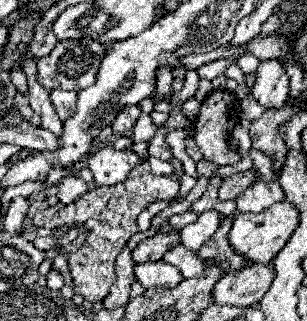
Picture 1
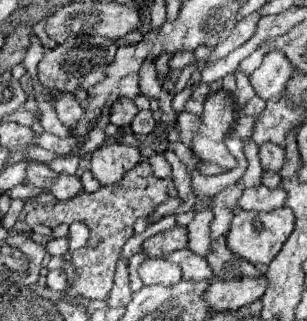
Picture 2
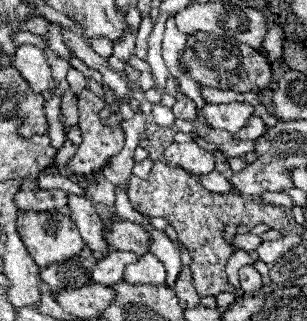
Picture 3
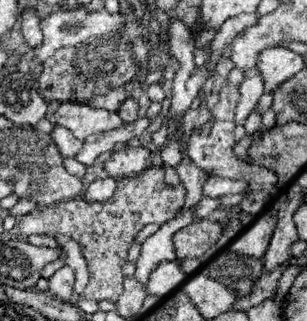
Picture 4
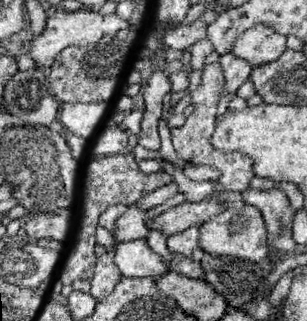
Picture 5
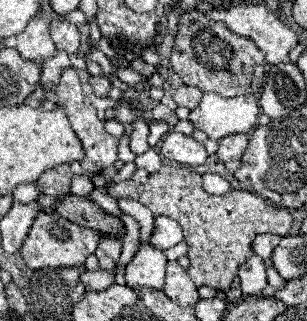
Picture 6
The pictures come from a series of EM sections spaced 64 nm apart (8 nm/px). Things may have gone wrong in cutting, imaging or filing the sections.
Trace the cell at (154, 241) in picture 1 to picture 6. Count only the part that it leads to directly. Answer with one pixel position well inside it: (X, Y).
(78, 210)

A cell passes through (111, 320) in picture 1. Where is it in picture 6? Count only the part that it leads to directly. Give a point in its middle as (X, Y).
(209, 312)

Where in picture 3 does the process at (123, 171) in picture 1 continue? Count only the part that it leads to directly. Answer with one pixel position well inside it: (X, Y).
(194, 159)

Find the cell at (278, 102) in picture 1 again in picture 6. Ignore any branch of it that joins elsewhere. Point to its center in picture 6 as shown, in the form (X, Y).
(33, 45)

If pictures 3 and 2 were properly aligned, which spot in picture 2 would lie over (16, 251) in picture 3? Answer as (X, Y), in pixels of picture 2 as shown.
(290, 251)

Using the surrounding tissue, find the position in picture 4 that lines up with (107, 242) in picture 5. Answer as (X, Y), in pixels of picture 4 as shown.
(139, 261)

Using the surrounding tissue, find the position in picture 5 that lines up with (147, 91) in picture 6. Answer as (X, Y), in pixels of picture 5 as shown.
(141, 82)

